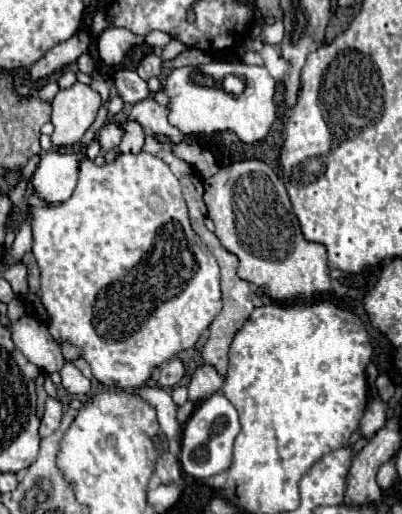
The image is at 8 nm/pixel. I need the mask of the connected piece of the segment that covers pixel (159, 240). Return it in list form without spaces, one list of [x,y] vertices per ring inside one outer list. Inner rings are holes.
[[[148,152],[120,154],[120,156],[116,156],[116,160],[106,162],[102,166],[98,166],[90,158],[84,158],[82,166],[80,166],[80,180],[78,180],[78,186],[76,186],[72,198],[58,208],[28,206],[24,218],[32,220],[32,236],[34,236],[32,252],[36,256],[38,268],[40,268],[40,300],[48,312],[48,320],[50,320],[48,330],[58,344],[68,342],[68,344],[80,348],[82,358],[90,364],[94,378],[106,386],[116,386],[116,388],[142,386],[152,376],[152,370],[156,366],[170,360],[176,352],[192,348],[196,344],[196,340],[200,338],[200,334],[210,326],[214,316],[222,310],[218,262],[212,256],[212,252],[206,248],[206,244],[196,236],[196,232],[192,230],[192,226],[188,222],[188,210],[184,206],[178,178],[170,170],[162,170],[162,160]]]

